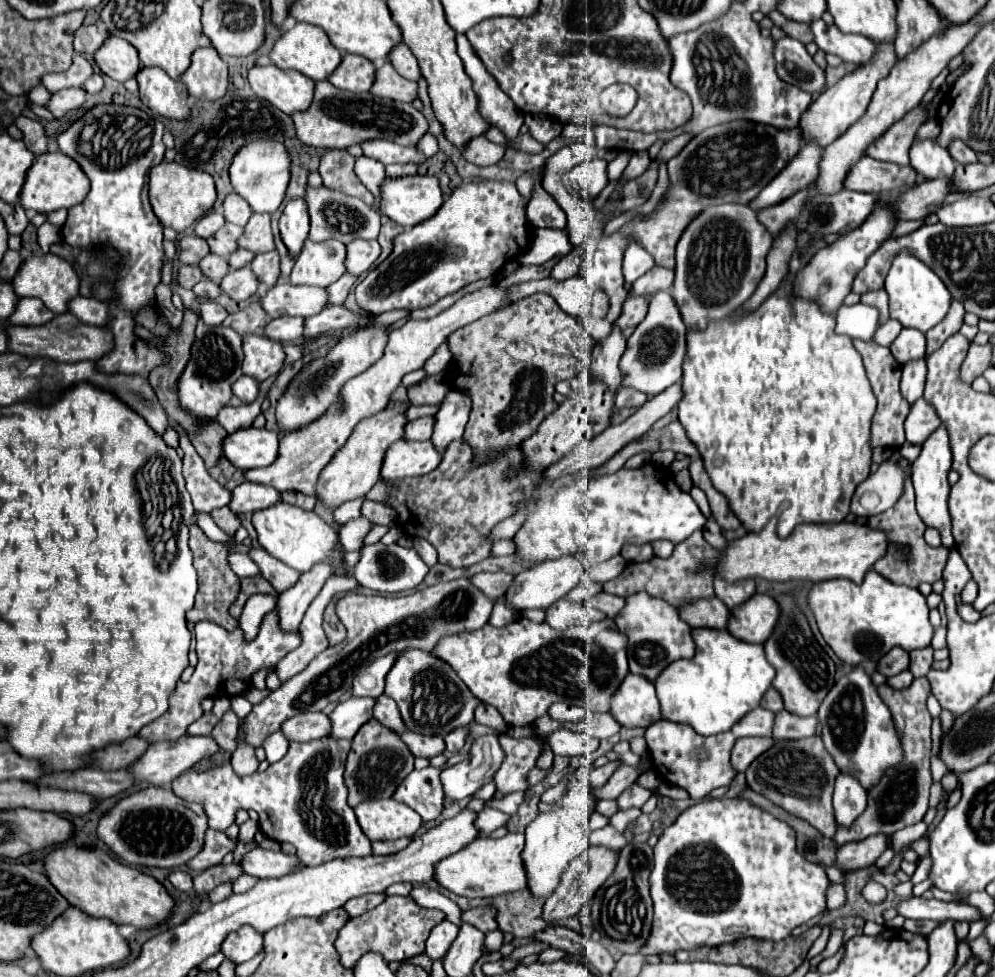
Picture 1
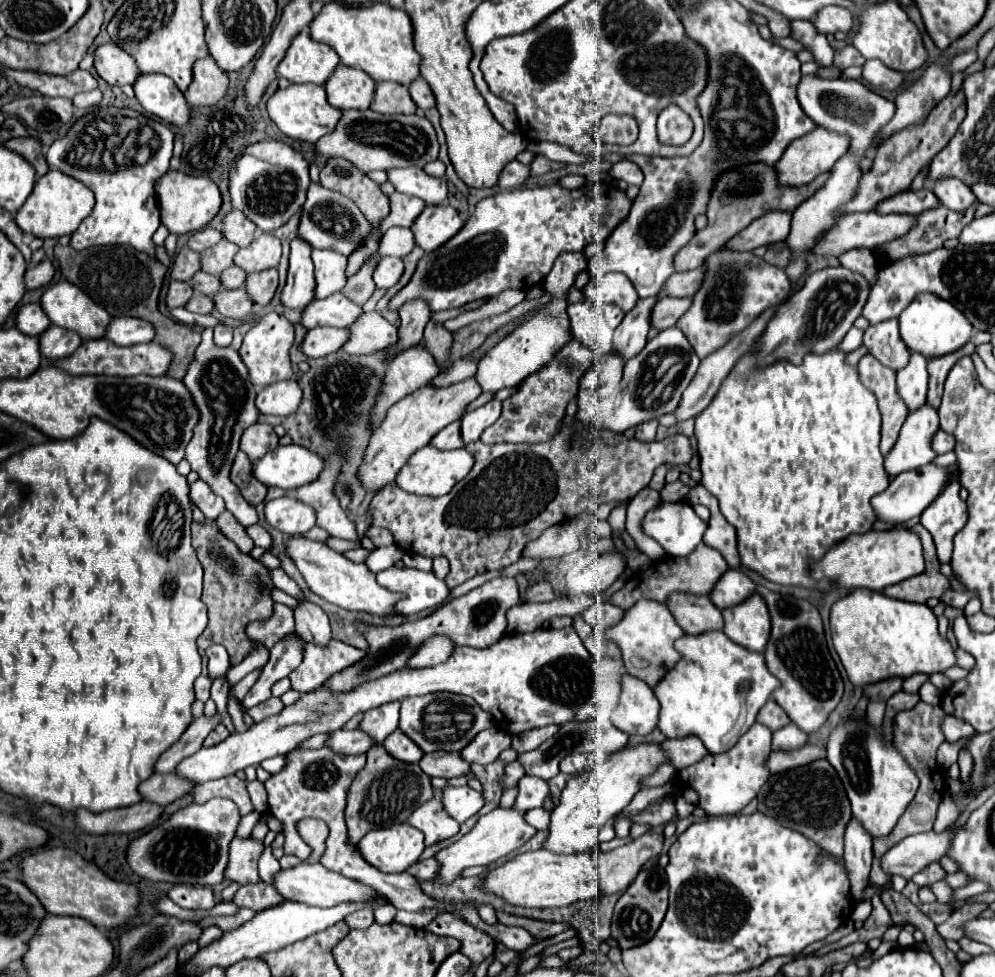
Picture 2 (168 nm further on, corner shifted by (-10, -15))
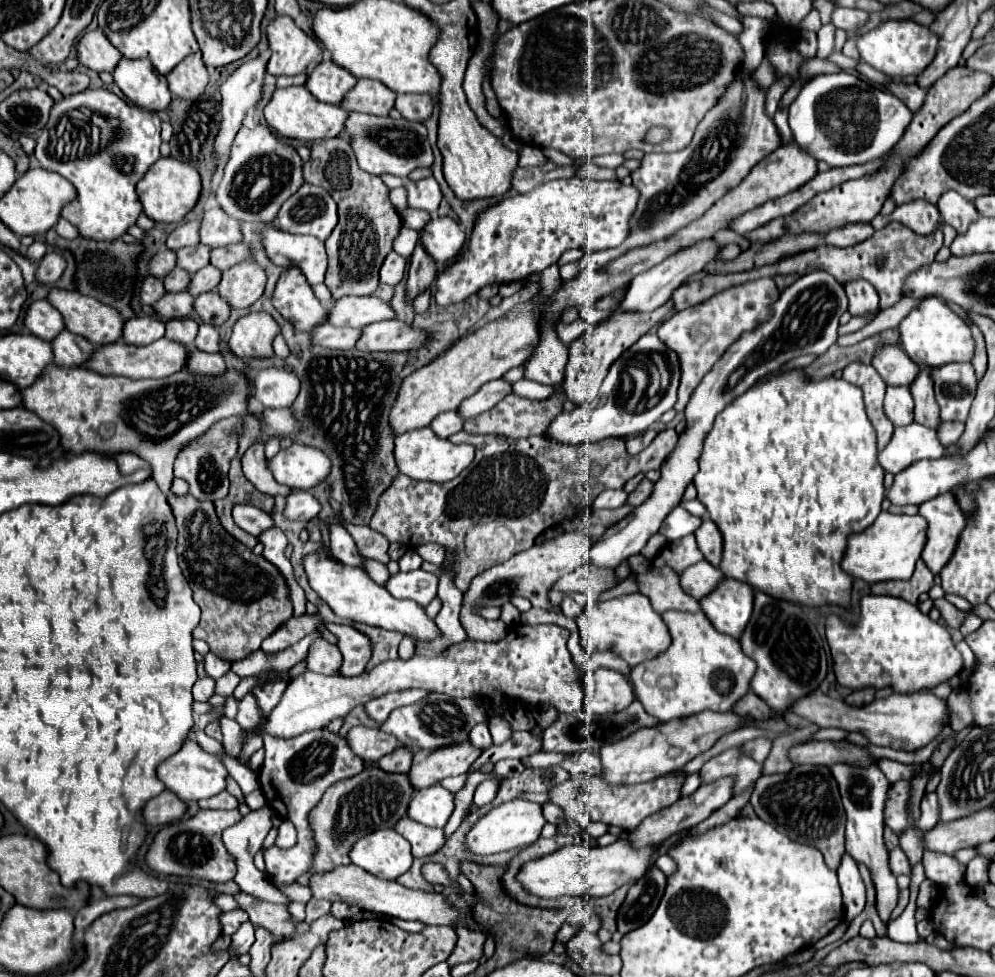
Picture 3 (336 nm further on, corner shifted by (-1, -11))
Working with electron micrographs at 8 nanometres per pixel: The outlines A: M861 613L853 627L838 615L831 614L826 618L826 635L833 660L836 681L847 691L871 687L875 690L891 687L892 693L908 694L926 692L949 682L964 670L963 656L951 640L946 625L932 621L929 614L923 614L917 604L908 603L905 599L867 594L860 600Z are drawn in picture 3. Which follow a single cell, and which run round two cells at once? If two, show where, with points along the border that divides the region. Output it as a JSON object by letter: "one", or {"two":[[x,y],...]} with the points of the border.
{"A":"one"}

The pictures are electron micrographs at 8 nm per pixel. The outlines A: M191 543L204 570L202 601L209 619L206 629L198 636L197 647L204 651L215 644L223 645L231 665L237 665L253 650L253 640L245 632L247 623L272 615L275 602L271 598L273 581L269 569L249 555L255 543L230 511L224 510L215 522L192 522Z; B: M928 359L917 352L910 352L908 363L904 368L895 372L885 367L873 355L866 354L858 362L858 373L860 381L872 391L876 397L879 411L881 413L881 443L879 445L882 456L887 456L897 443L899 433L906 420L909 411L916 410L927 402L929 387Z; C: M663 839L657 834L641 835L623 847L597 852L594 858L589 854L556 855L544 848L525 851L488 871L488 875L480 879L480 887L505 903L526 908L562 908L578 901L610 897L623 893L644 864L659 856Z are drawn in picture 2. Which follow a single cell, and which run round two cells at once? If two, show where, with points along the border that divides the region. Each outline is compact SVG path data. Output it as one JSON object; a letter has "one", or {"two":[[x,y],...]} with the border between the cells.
{"A":{"two":[[215,522],[218,529],[225,536],[240,550],[248,554]]},"B":{"two":[[897,372],[895,379],[896,390],[909,410]]},"C":{"two":[[593,858],[596,881],[601,897]]}}

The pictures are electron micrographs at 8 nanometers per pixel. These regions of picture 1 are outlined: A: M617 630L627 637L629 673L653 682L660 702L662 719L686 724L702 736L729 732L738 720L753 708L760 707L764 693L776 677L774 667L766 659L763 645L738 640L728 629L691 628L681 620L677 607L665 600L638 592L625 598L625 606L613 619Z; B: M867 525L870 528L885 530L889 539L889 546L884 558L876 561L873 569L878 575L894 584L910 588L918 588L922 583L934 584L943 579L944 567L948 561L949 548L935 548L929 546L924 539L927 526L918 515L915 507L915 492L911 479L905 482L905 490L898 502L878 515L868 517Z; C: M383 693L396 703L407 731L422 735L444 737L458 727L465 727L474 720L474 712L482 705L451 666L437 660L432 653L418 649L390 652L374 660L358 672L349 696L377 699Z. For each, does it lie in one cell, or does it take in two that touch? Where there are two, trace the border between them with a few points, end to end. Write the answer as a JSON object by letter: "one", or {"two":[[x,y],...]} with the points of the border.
{"A":{"two":[[691,628],[690,635],[695,645],[692,657],[674,660],[653,682]]},"B":"one","C":{"two":[[401,653],[385,676],[383,692]]}}

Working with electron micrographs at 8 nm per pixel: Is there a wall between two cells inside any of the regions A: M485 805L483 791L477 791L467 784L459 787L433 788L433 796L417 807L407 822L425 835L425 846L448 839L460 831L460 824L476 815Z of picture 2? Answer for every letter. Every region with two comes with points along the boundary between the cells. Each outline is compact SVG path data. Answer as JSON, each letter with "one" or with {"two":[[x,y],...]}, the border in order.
{"A":{"two":[[445,788],[441,796],[443,808],[459,824]]}}

